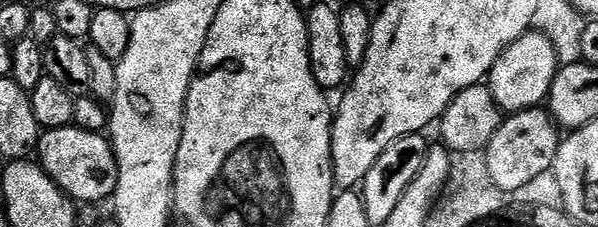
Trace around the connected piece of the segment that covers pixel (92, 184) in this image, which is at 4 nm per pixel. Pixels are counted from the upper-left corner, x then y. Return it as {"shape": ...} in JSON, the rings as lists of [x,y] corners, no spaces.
{"shape":[[[74,125],[45,130],[39,136],[36,157],[43,171],[76,203],[109,202],[118,190],[116,155],[102,133],[84,131]]]}

